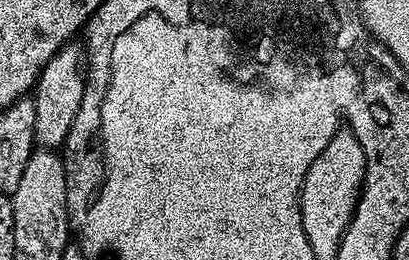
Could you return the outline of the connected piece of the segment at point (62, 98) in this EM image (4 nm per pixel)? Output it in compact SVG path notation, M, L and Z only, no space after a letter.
M70 41L57 51L55 57L41 70L32 101L35 105L35 140L42 148L60 148L71 133L71 125L75 125L79 105L83 105L87 82L86 67L86 48L82 44L80 47L77 41Z

